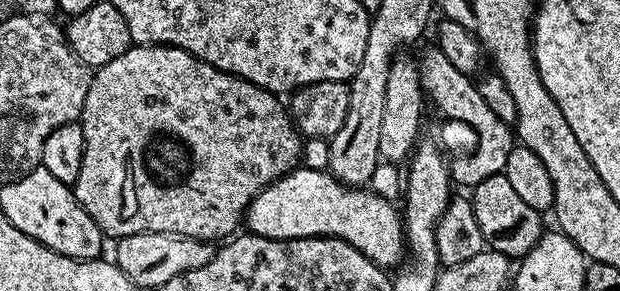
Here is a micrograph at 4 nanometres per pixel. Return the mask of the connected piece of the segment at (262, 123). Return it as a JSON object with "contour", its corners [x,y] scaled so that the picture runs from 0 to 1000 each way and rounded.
{"contour":[[[271,151],[211,158],[203,179],[192,186],[192,199],[179,199],[179,213],[148,251],[127,416],[137,512],[127,612],[115,636],[118,674],[131,698],[134,722],[140,722],[144,746],[163,780],[171,814],[194,818],[232,797],[268,797],[306,811],[316,825],[361,828],[390,780],[395,725],[400,722],[405,691],[434,632],[481,574],[489,471],[473,430],[473,405],[466,395],[461,361],[447,344],[452,340],[431,306],[406,289],[403,275],[394,275],[389,261],[374,261],[371,247],[353,241],[327,213],[319,192],[297,179],[294,165],[274,165]]]}

